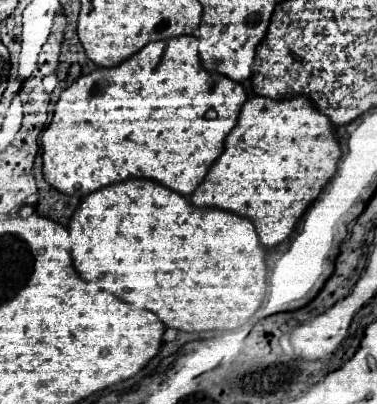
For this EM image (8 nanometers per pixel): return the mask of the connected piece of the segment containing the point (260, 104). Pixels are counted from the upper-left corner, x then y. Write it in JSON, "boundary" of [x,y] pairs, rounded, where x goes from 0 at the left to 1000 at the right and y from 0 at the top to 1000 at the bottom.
{"boundary":[[[660,240],[629,309],[597,344],[597,374],[501,488],[517,512],[576,512],[660,542],[698,611],[729,611],[772,582],[809,517],[889,428],[905,364],[878,300],[825,265],[814,240],[729,250]]]}

